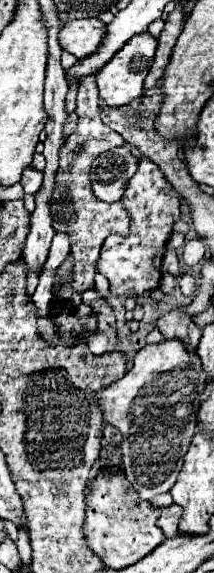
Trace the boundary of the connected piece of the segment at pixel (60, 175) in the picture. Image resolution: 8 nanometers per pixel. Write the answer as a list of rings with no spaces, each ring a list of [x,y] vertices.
[[[95,77],[85,79],[77,91],[77,129],[67,137],[65,147],[59,151],[59,167],[55,175],[55,191],[51,195],[51,219],[53,219],[53,229],[63,231],[71,239],[71,255],[73,255],[73,271],[67,279],[57,283],[53,287],[53,293],[69,299],[73,293],[85,293],[87,289],[95,289],[95,265],[97,265],[97,255],[101,251],[101,243],[105,237],[111,233],[121,233],[127,235],[129,231],[129,213],[121,203],[103,203],[99,201],[93,191],[91,191],[91,181],[89,181],[89,169],[91,163],[95,161],[97,155],[103,151],[109,151],[113,147],[123,145],[125,141],[121,135],[117,135],[113,129],[109,129],[101,117],[99,117],[99,105],[101,99],[97,95],[97,83]]]

